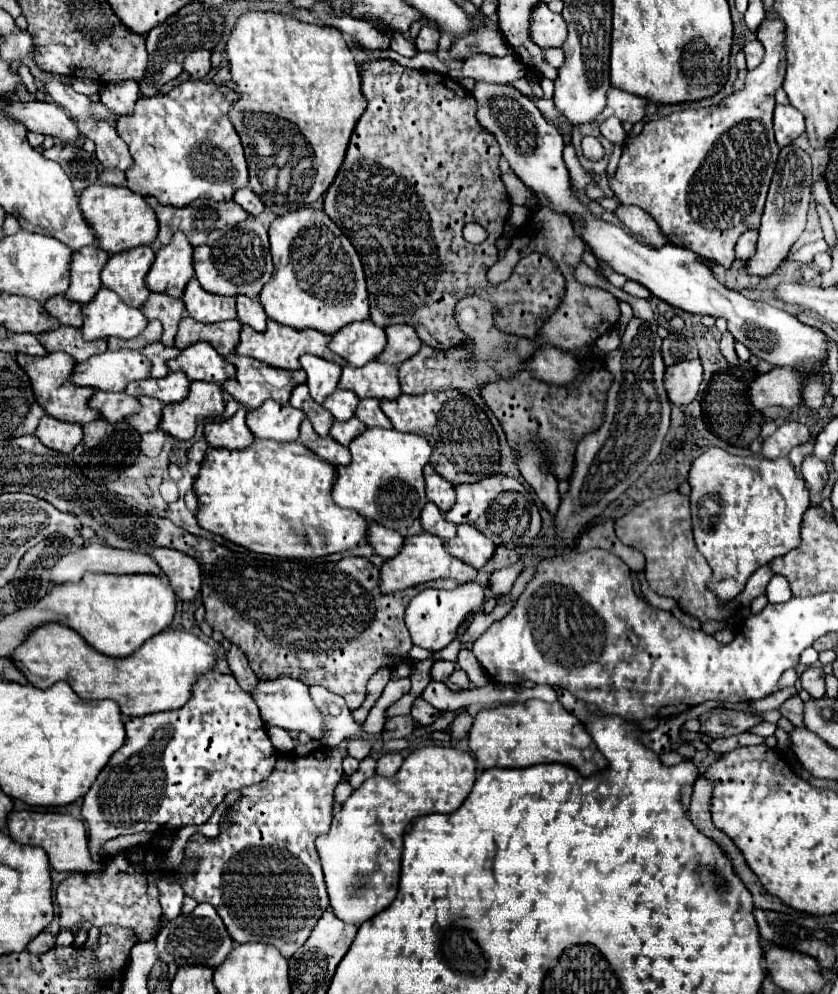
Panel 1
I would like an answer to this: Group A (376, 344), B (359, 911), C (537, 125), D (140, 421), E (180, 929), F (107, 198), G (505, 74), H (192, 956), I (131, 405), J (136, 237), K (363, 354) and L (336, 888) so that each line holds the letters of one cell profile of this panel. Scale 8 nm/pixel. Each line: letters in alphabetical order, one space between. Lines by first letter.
A K
B L
C
D
E H
F J
G
I

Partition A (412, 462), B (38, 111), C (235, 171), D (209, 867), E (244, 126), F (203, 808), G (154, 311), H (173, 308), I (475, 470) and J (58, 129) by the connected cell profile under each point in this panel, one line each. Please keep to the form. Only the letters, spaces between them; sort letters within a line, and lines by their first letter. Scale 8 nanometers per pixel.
A
B J
C
D
E
F
G H
I

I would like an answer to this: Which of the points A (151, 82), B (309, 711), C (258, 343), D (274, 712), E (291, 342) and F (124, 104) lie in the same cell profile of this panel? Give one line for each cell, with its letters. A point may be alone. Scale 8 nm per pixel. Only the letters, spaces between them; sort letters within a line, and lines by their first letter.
A
B D
C E
F

